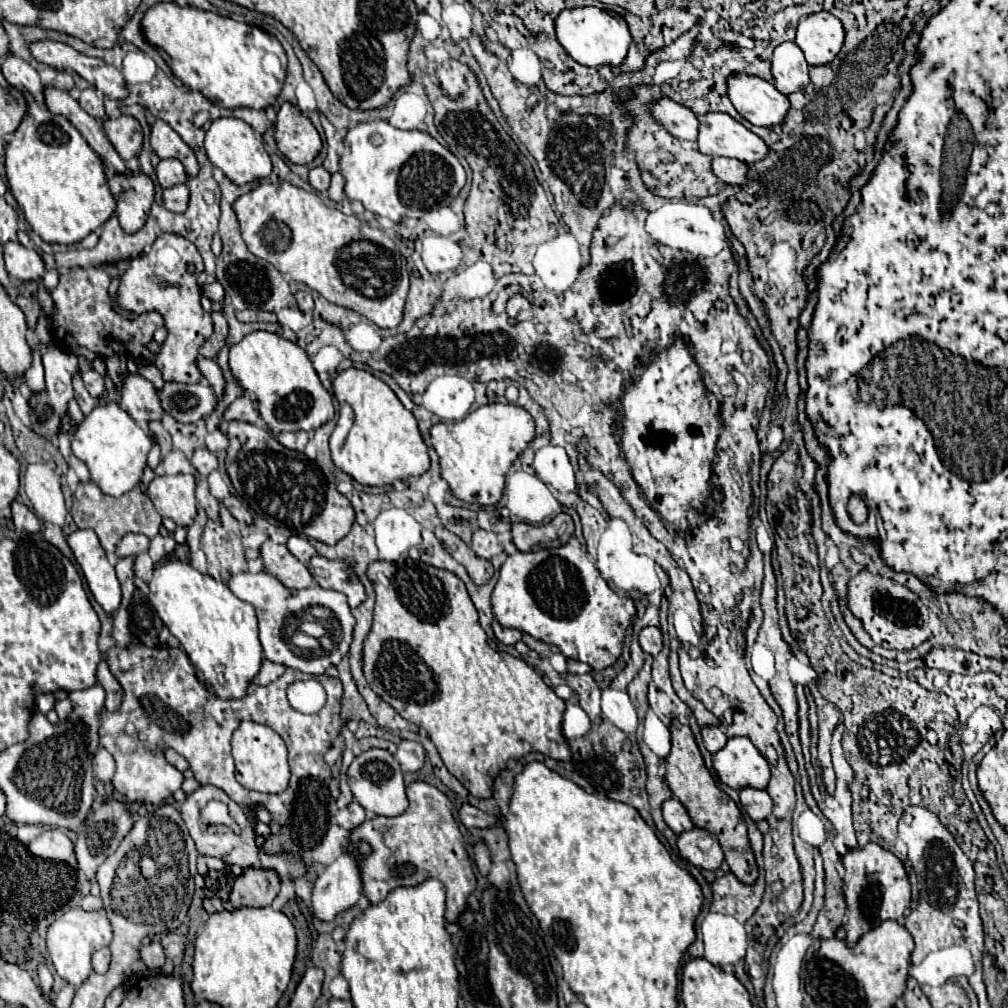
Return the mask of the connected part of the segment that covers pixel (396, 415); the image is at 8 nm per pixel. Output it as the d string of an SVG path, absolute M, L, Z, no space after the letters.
M346 369L332 381L340 403L340 419L330 437L332 459L338 469L360 485L390 485L396 479L420 477L430 467L428 447L420 437L414 415L398 401L394 391L362 369Z

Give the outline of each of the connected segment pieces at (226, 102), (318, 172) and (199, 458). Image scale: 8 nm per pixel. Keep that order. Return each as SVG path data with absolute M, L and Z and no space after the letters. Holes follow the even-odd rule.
M158 3L144 15L142 29L144 29L146 39L168 55L168 67L172 69L172 73L184 85L200 91L206 99L210 99L212 103L218 103L220 107L266 109L278 99L278 95L282 91L284 77L286 77L286 65L288 65L286 51L282 49L282 45L278 43L278 39L274 35L264 33L262 29L258 29L254 25L238 23L234 19L220 17L216 13L198 9L192 5L182 7L178 3ZM268 55L274 55L278 59L278 63L268 63L270 61Z
M316 167L310 171L310 185L318 191L318 193L326 193L330 187L330 173L324 167Z
M196 449L192 455L192 465L196 467L196 471L202 477L208 477L212 471L218 469L218 459L214 453L210 453L208 449Z

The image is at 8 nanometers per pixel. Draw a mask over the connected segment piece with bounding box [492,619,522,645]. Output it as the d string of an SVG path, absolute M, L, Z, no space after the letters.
M496 619L492 621L492 629L494 629L494 635L498 637L498 641L502 641L504 645L516 645L522 639L522 631L518 631L518 629L506 629Z

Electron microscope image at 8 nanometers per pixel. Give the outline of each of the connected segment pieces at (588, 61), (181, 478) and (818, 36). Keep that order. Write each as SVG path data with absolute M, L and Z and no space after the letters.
M598 7L564 9L556 19L556 35L560 45L570 53L570 57L586 67L600 67L600 65L620 67L632 43L626 19L618 13L610 13Z
M164 475L156 477L146 493L162 517L170 517L176 525L188 527L196 517L194 475Z
M818 11L802 19L796 31L796 45L804 51L808 65L826 65L842 49L844 27L828 11Z

